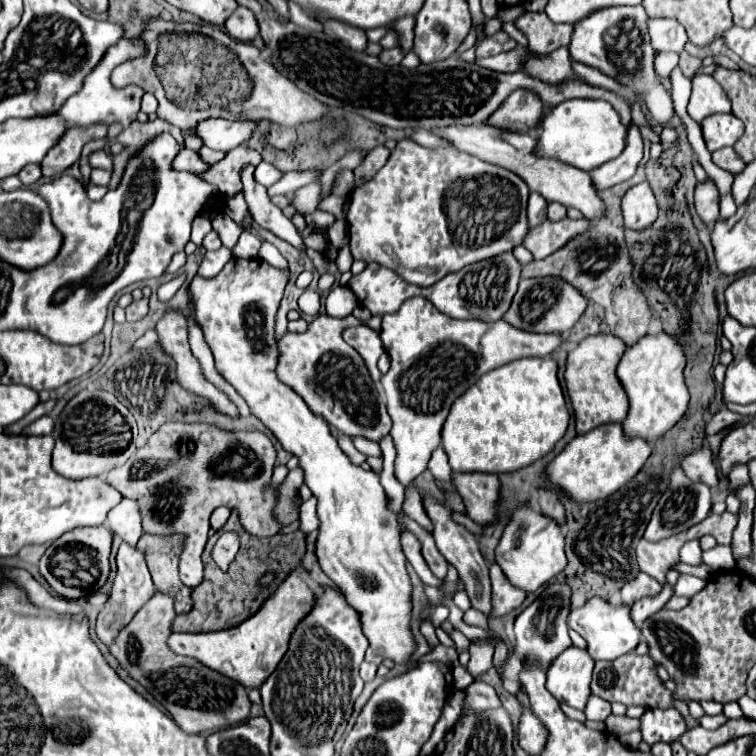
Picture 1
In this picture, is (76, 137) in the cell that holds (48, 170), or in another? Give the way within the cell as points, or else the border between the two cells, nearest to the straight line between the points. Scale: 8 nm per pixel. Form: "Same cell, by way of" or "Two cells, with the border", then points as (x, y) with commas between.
Same cell, by way of (72, 156)

